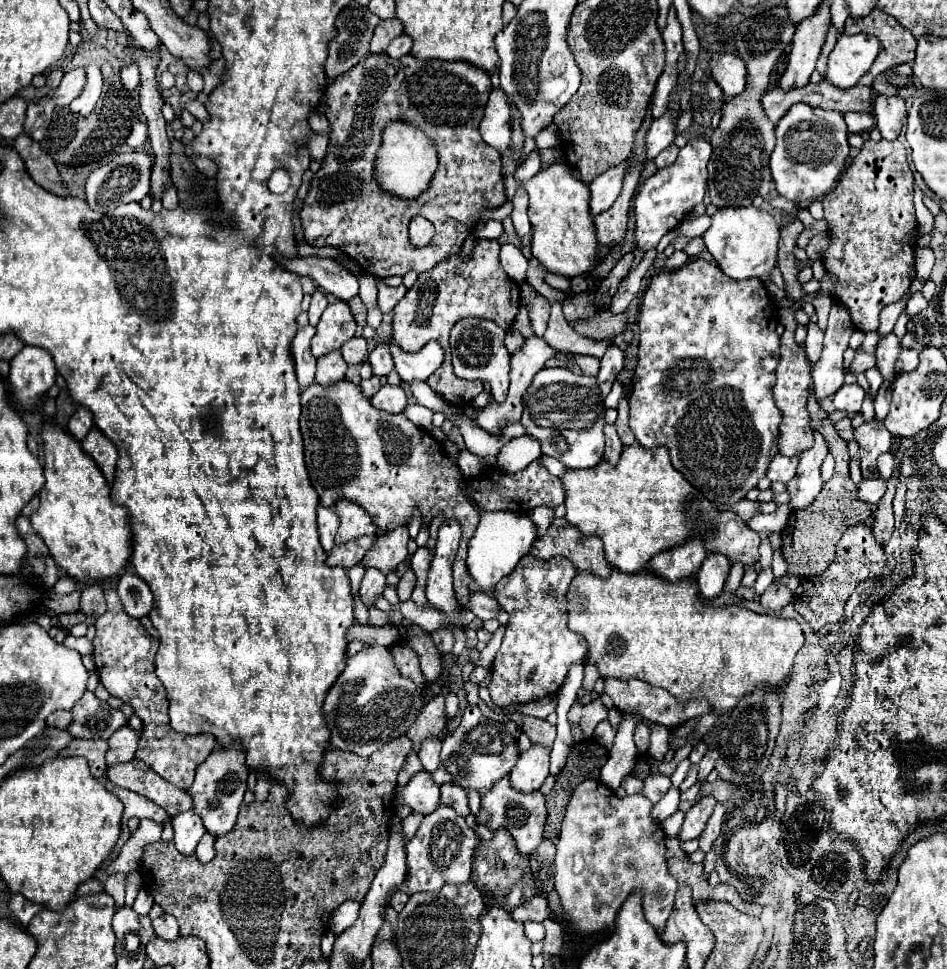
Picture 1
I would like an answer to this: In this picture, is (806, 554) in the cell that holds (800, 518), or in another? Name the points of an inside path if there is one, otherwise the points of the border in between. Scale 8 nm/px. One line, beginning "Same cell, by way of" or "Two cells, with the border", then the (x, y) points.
Same cell, by way of (812, 538)

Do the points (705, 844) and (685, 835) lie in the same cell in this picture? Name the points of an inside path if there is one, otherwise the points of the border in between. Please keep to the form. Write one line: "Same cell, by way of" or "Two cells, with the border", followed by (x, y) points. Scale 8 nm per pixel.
Two cells, with the border (698, 839), (701, 836), (701, 833), (705, 830), (706, 822), (711, 818), (715, 805), (718, 802)

